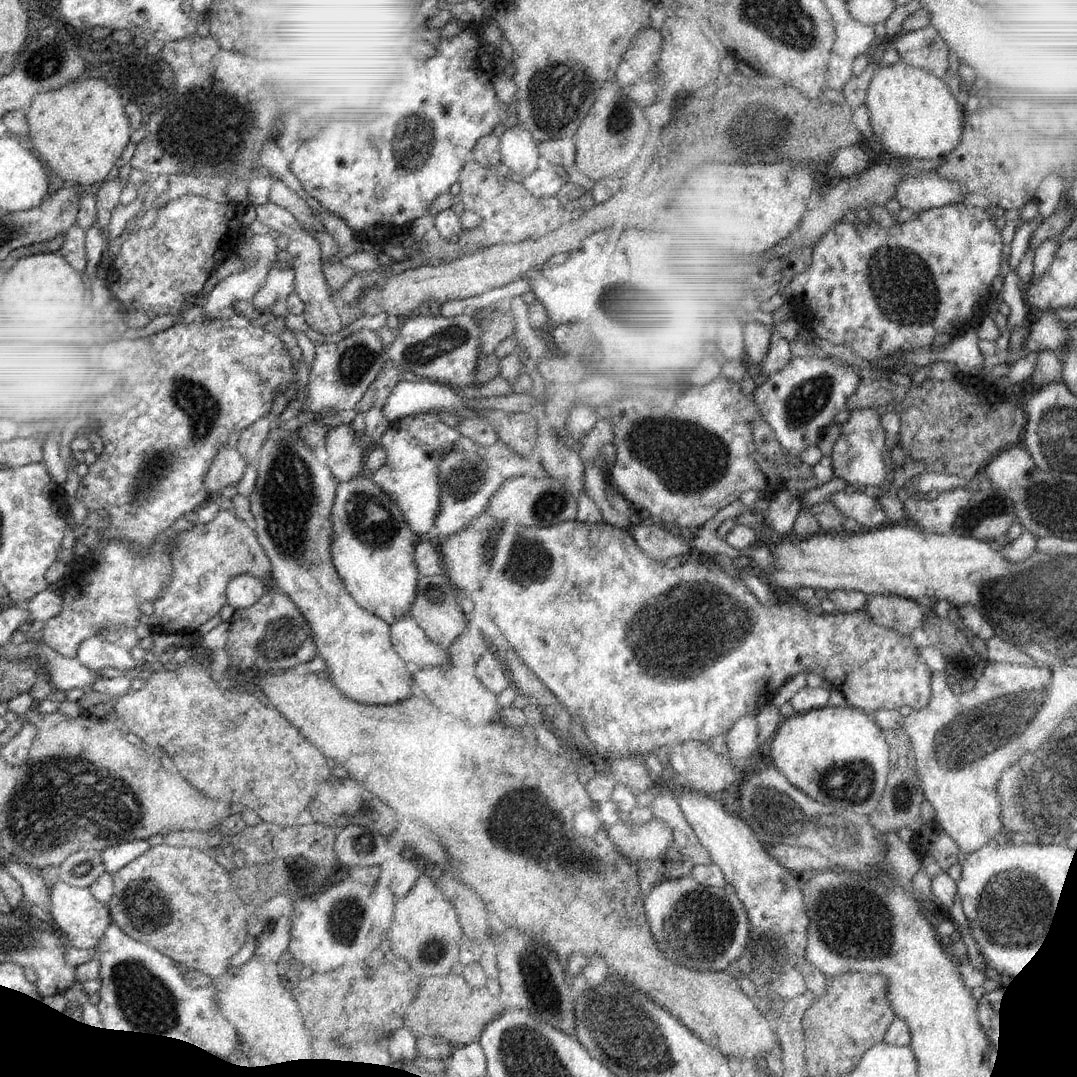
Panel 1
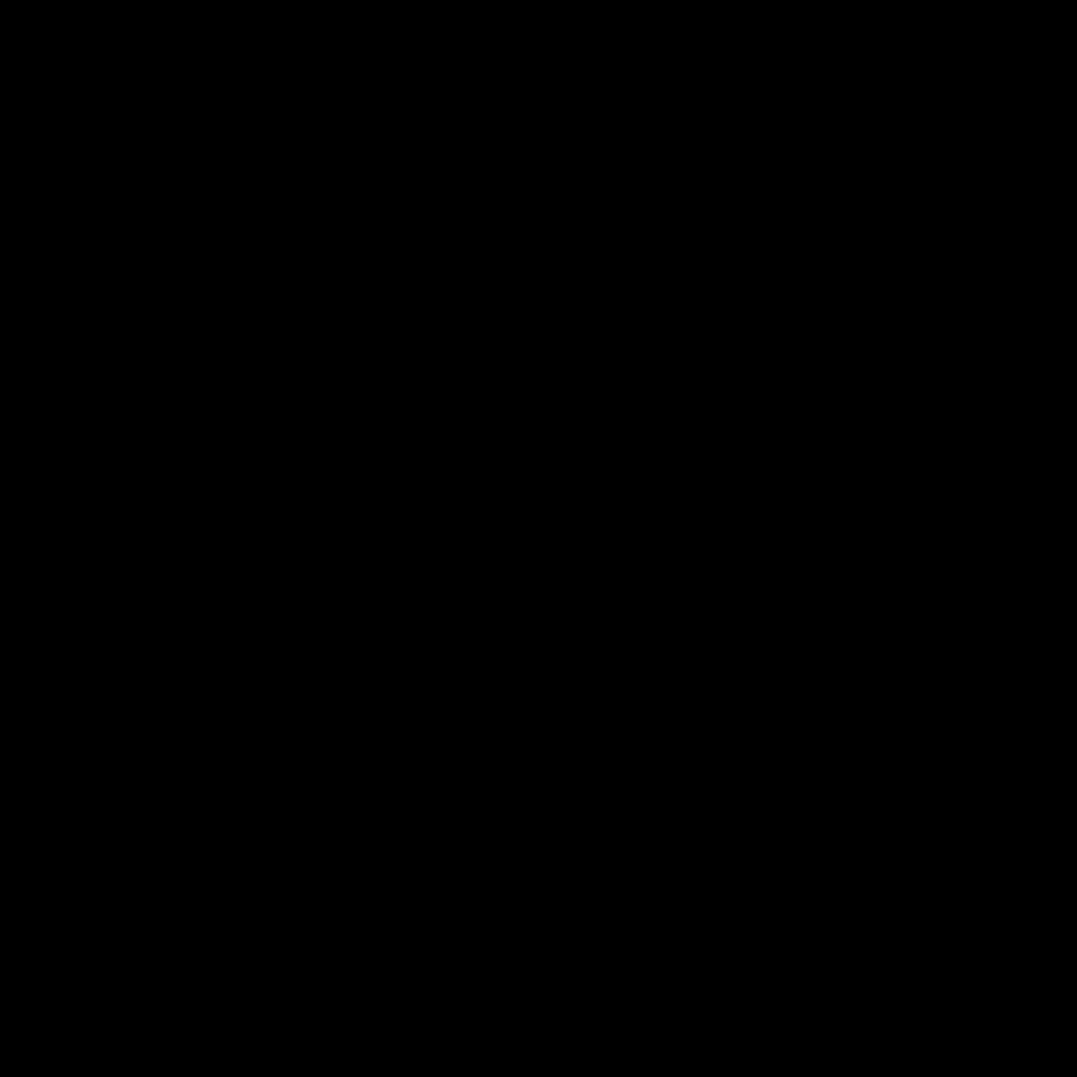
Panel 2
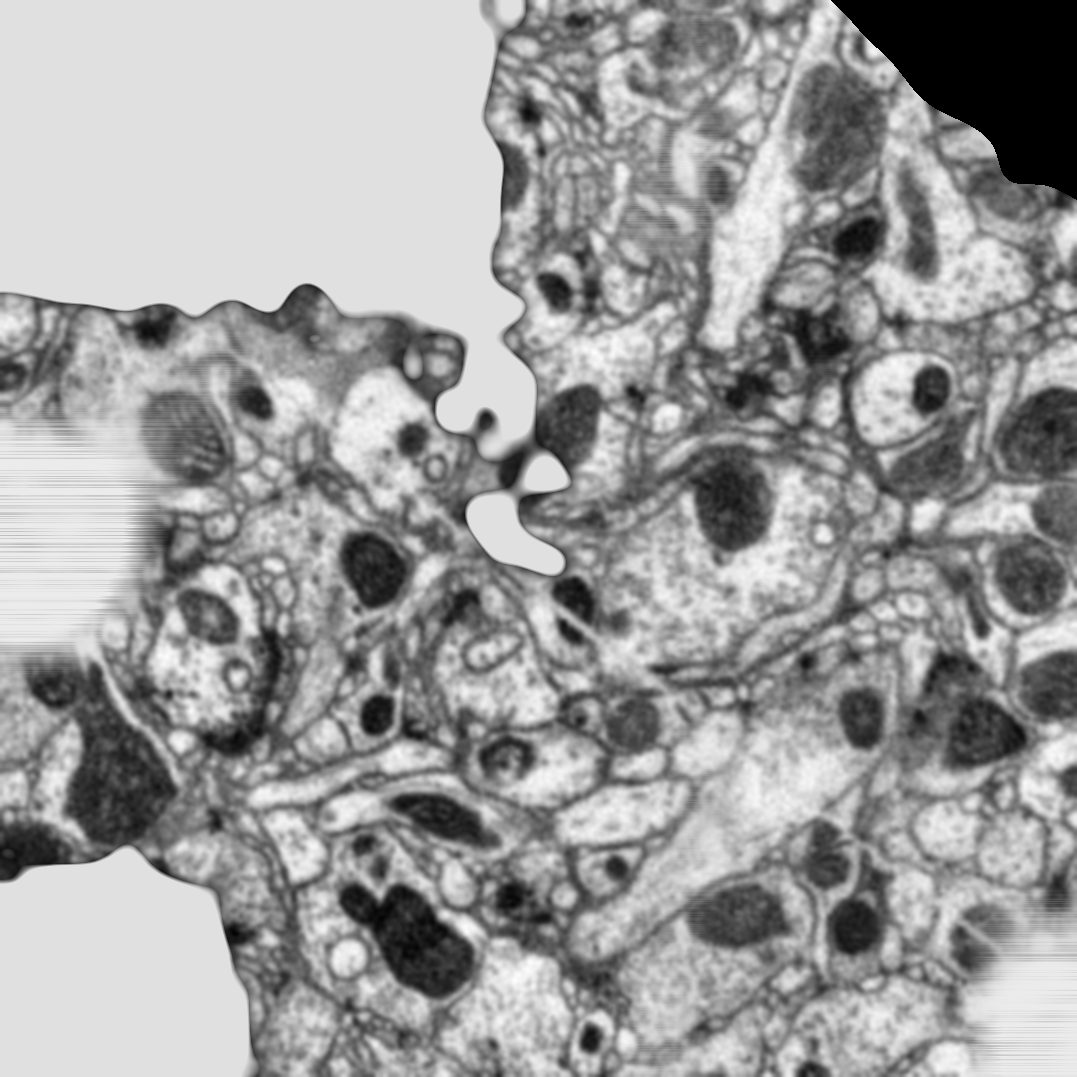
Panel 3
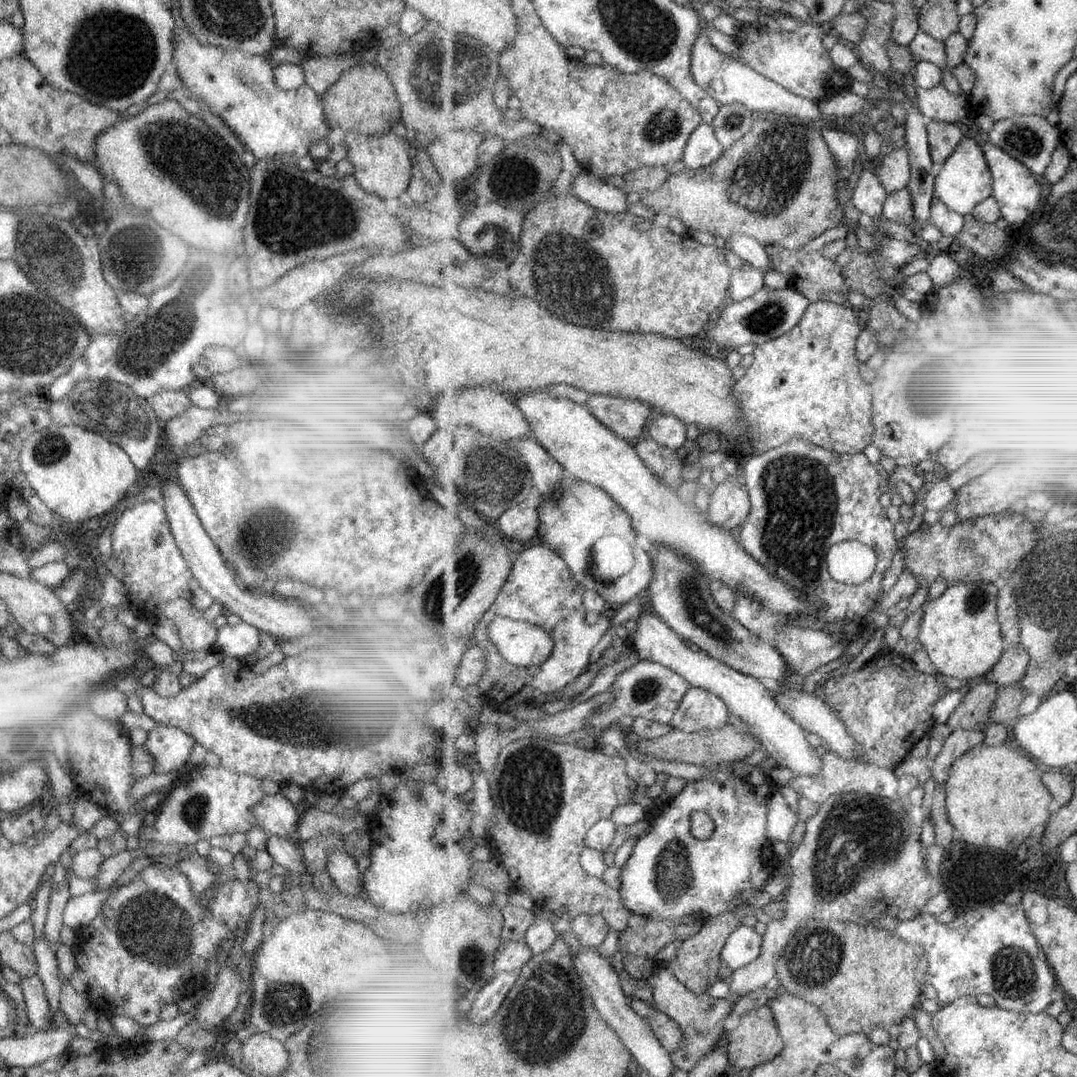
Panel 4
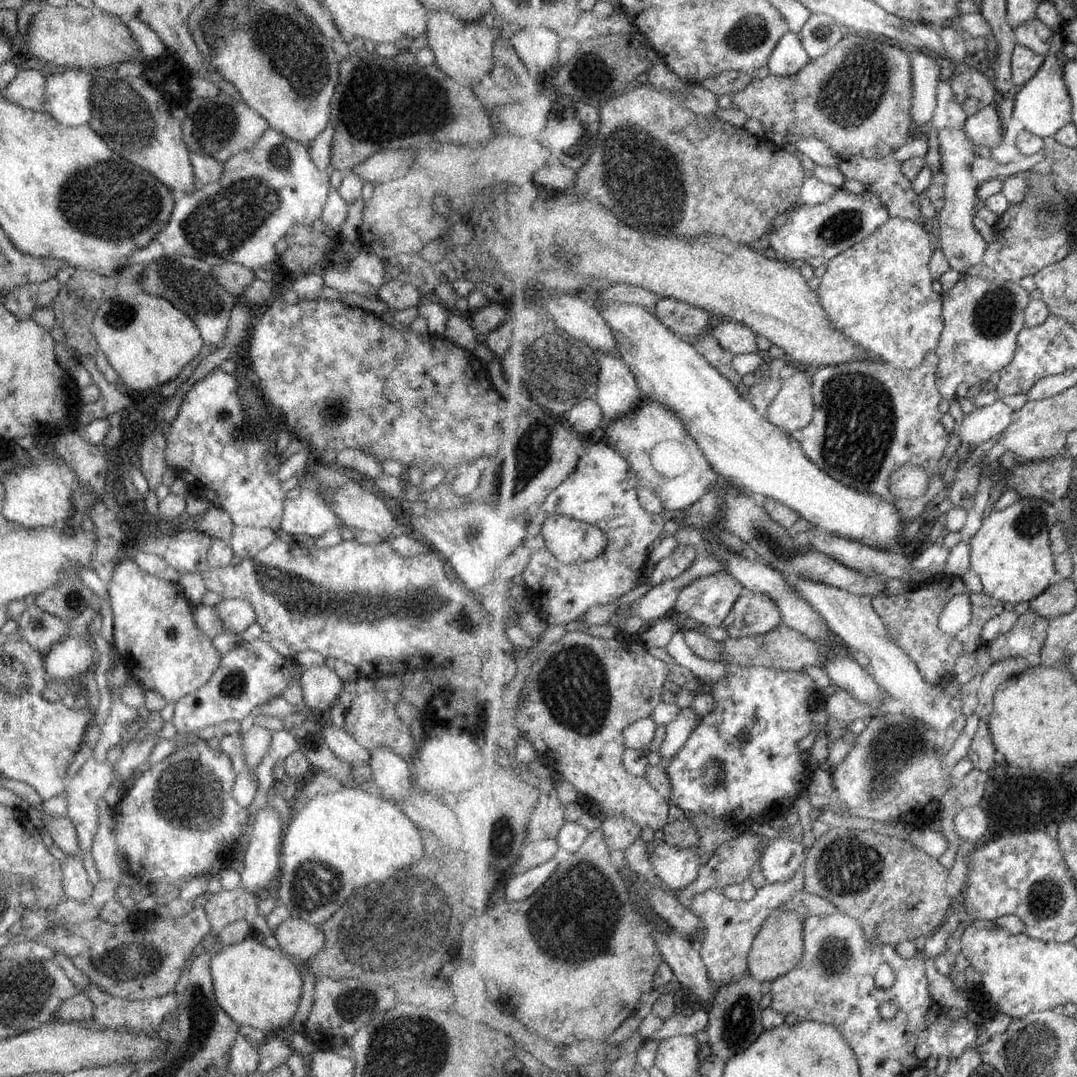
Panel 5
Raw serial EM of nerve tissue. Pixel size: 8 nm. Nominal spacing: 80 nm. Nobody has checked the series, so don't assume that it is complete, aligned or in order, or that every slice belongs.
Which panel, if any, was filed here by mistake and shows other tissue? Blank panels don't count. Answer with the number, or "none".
none

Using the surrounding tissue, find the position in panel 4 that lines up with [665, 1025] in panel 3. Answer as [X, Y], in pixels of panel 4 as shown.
[712, 269]

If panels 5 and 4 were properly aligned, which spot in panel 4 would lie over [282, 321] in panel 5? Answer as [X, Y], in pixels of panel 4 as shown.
[214, 444]

